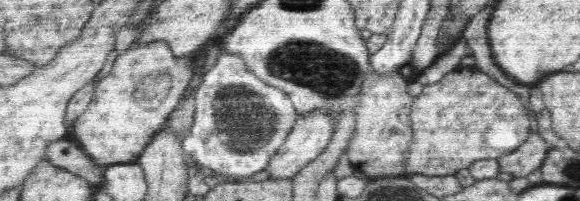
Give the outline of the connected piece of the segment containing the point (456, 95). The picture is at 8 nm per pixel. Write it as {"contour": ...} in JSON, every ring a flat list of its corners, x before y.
{"contour":[[475,66,458,68,447,73,439,82,427,84,421,94,412,100,410,118,413,141,408,148,409,156,405,160,404,171,408,176,415,173,427,176,454,175,461,168,468,168,476,160,498,159,519,148,529,138,529,132,534,131,533,116,529,116,519,96,513,94,509,88,497,84,493,78]]}

